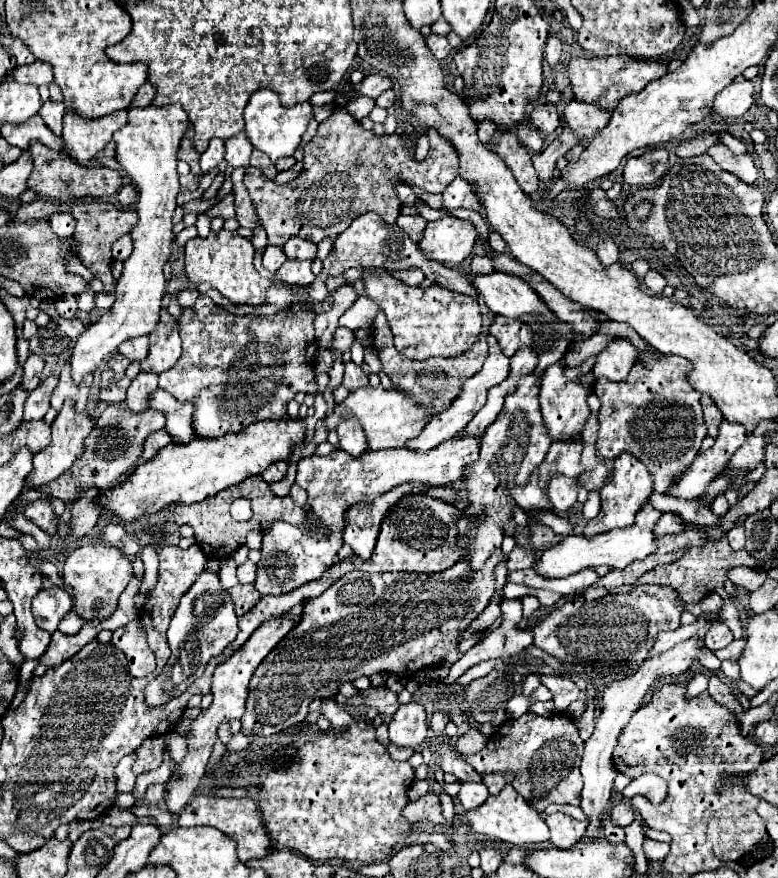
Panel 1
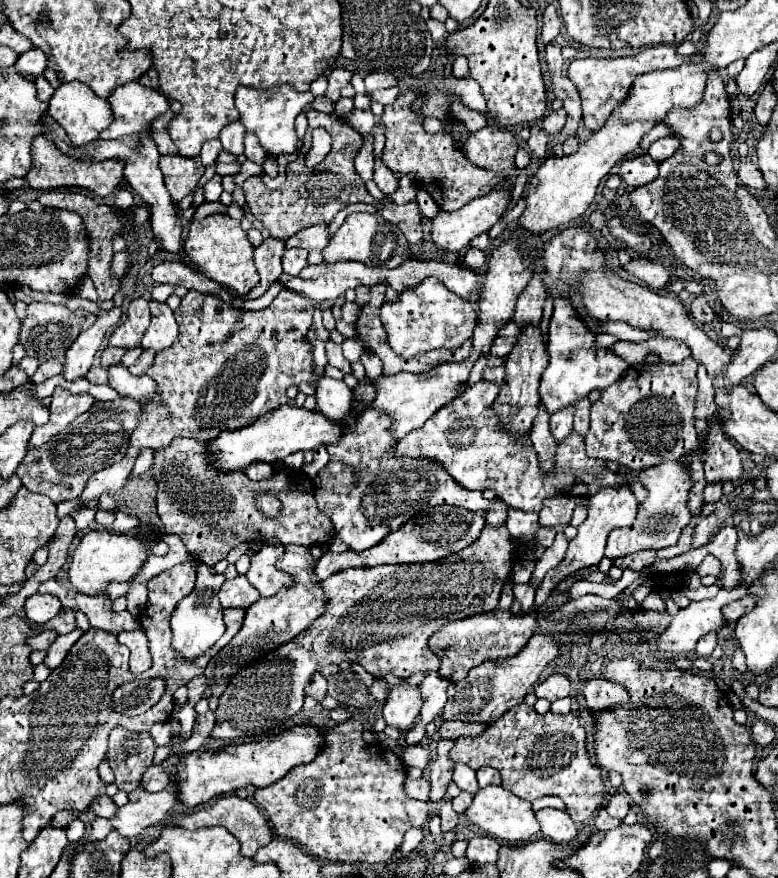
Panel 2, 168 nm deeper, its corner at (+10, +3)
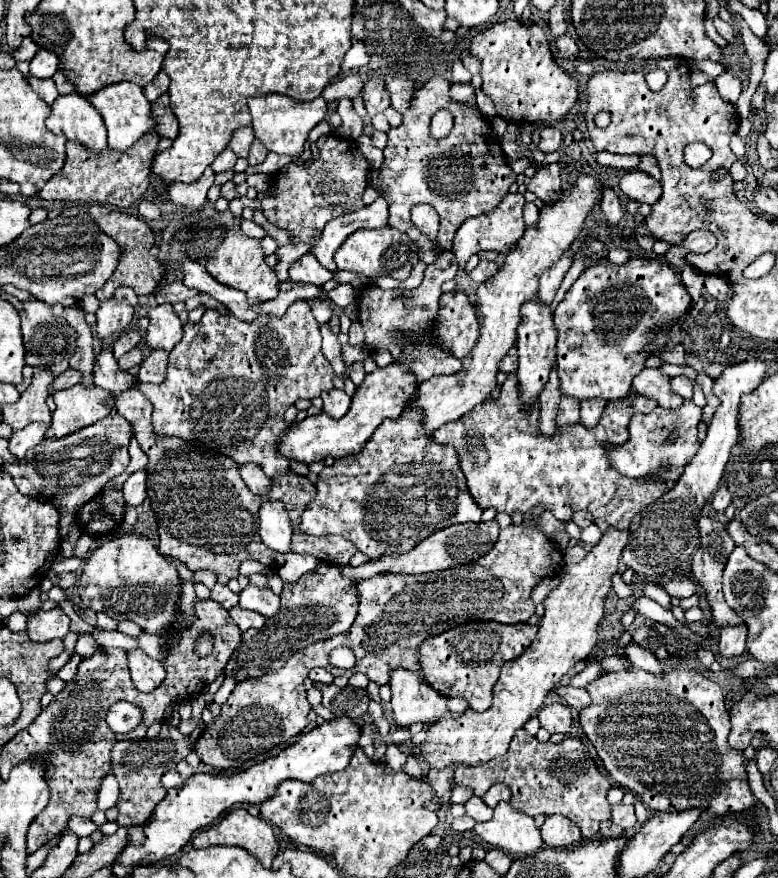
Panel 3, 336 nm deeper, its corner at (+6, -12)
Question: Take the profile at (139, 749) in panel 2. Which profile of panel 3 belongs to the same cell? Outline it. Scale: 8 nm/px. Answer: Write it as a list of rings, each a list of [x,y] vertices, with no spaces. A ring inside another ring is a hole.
[[[163,724],[157,738],[143,738],[143,740],[119,740],[111,748],[111,772],[115,774],[121,794],[119,794],[119,818],[121,826],[135,826],[143,824],[151,818],[155,806],[165,798],[165,788],[161,786],[161,776],[177,766],[181,758],[191,752],[187,746],[187,736],[183,736],[175,726]]]

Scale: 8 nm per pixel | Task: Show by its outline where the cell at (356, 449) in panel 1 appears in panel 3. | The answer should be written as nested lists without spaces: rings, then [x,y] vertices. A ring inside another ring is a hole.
[[[337,388],[323,394],[321,398],[323,398],[323,412],[327,412],[333,420],[343,418],[351,404],[351,398],[345,394],[345,390],[337,390]]]

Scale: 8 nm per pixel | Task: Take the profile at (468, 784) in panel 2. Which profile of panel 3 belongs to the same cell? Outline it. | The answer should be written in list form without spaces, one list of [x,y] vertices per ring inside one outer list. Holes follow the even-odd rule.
[[[471,796],[467,802],[465,802],[465,808],[467,808],[467,814],[477,820],[477,822],[487,822],[491,816],[493,816],[493,810],[477,796]]]

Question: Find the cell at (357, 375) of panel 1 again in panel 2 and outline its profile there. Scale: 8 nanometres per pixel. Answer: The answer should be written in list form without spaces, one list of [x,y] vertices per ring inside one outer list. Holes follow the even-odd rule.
[[[331,339],[325,343],[325,351],[327,351],[327,361],[329,365],[341,369],[343,373],[351,373],[351,367],[349,367],[349,361],[343,357],[343,351],[341,351],[341,343],[333,343]]]

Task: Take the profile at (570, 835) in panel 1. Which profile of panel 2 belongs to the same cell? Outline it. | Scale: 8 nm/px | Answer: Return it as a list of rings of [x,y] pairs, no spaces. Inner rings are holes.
[[[541,809],[535,813],[543,835],[553,843],[569,843],[577,837],[577,827],[573,819],[559,809]]]

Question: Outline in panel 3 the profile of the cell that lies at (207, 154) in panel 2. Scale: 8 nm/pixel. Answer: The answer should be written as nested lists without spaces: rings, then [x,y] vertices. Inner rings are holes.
[[[225,148],[225,150],[213,160],[211,168],[213,168],[213,172],[225,172],[225,170],[231,170],[231,168],[233,168],[235,160],[237,160],[237,156],[235,156],[229,148]]]

